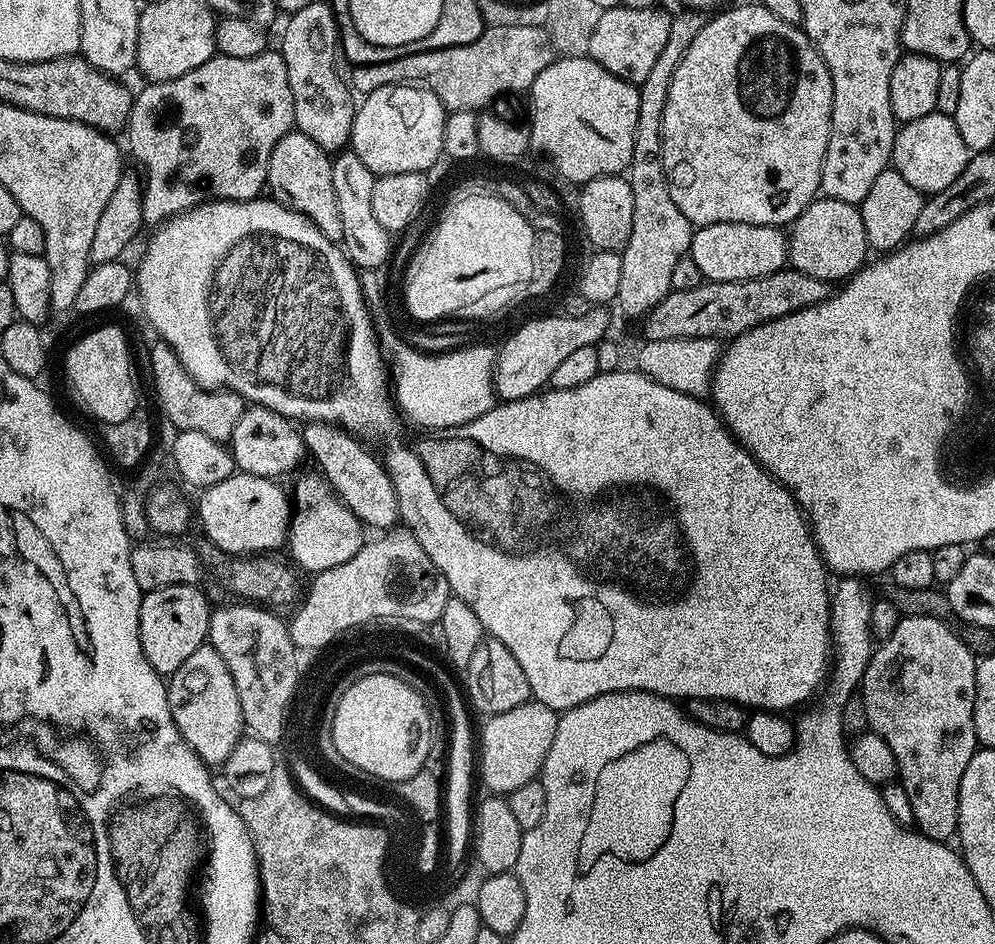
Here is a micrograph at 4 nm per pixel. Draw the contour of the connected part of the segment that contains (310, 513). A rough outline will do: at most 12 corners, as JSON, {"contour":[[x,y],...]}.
{"contour":[[306,481],[286,548],[308,574],[350,562],[360,519]]}

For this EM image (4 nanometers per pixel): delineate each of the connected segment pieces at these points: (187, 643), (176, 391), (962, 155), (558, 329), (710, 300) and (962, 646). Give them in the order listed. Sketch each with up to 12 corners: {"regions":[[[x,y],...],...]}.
{"regions":[[[203,587],[140,598],[146,662],[168,678],[208,639]],[[169,344],[148,352],[173,429],[231,441],[244,397],[196,384]],[[941,112],[901,123],[891,167],[914,190],[946,190],[970,153]],[[608,316],[526,321],[496,352],[495,395],[537,395],[572,351],[605,339]],[[791,266],[669,292],[645,341],[724,342],[828,299]],[[901,616],[858,689],[921,836],[956,836],[978,656]]]}

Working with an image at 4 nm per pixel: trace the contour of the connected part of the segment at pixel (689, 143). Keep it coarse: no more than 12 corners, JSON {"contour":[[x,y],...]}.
{"contour":[[763,3],[674,70],[662,166],[694,226],[817,199],[830,70]]}

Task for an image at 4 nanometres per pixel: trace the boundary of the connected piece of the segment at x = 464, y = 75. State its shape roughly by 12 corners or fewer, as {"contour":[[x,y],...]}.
{"contour":[[497,22],[466,46],[355,65],[353,93],[418,86],[448,112],[527,93],[553,59],[541,28]]}

